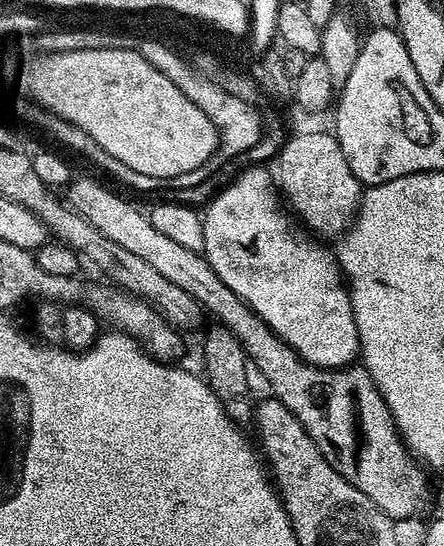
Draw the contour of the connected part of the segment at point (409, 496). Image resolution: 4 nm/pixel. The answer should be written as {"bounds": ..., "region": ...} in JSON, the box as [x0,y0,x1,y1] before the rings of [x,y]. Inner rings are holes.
{"bounds":[67,178,425,521],"region":[[[74,178],[73,182],[67,187],[67,203],[75,211],[82,215],[103,235],[110,238],[117,245],[123,246],[130,253],[135,253],[140,259],[152,266],[162,277],[173,281],[181,289],[185,289],[191,297],[198,300],[201,306],[211,316],[214,315],[216,322],[222,327],[226,327],[231,333],[237,335],[238,341],[245,349],[248,362],[269,382],[272,398],[283,401],[291,413],[307,429],[311,441],[319,449],[319,453],[326,458],[327,462],[334,467],[341,475],[349,479],[355,486],[363,491],[372,501],[390,516],[394,521],[409,519],[421,507],[421,498],[425,495],[425,483],[421,480],[423,467],[415,458],[412,451],[405,446],[399,429],[393,420],[391,409],[387,407],[387,401],[379,393],[375,381],[361,365],[350,365],[347,367],[316,367],[302,359],[301,354],[289,344],[275,334],[266,323],[253,312],[238,295],[231,293],[227,285],[211,269],[211,265],[205,260],[202,252],[192,252],[186,246],[179,245],[176,241],[171,241],[166,234],[159,233],[155,225],[146,217],[142,216],[125,199],[120,199],[113,191],[108,191],[101,183],[96,183],[93,179]]]}

